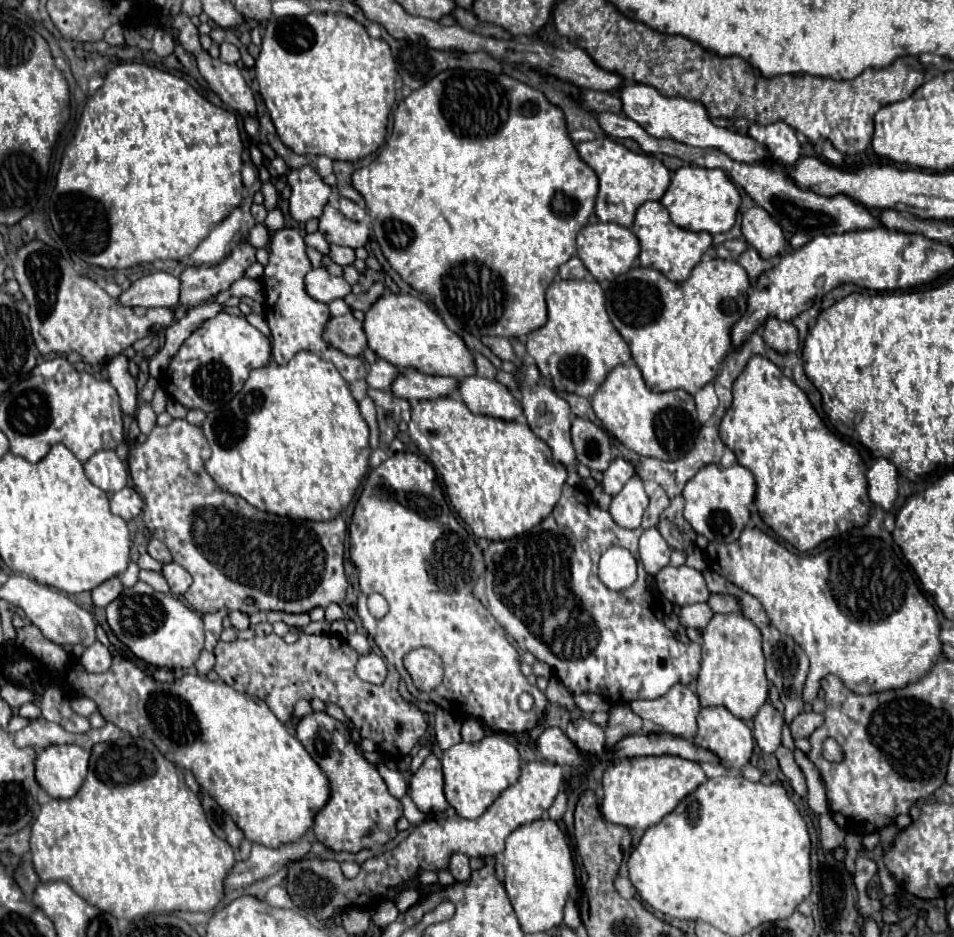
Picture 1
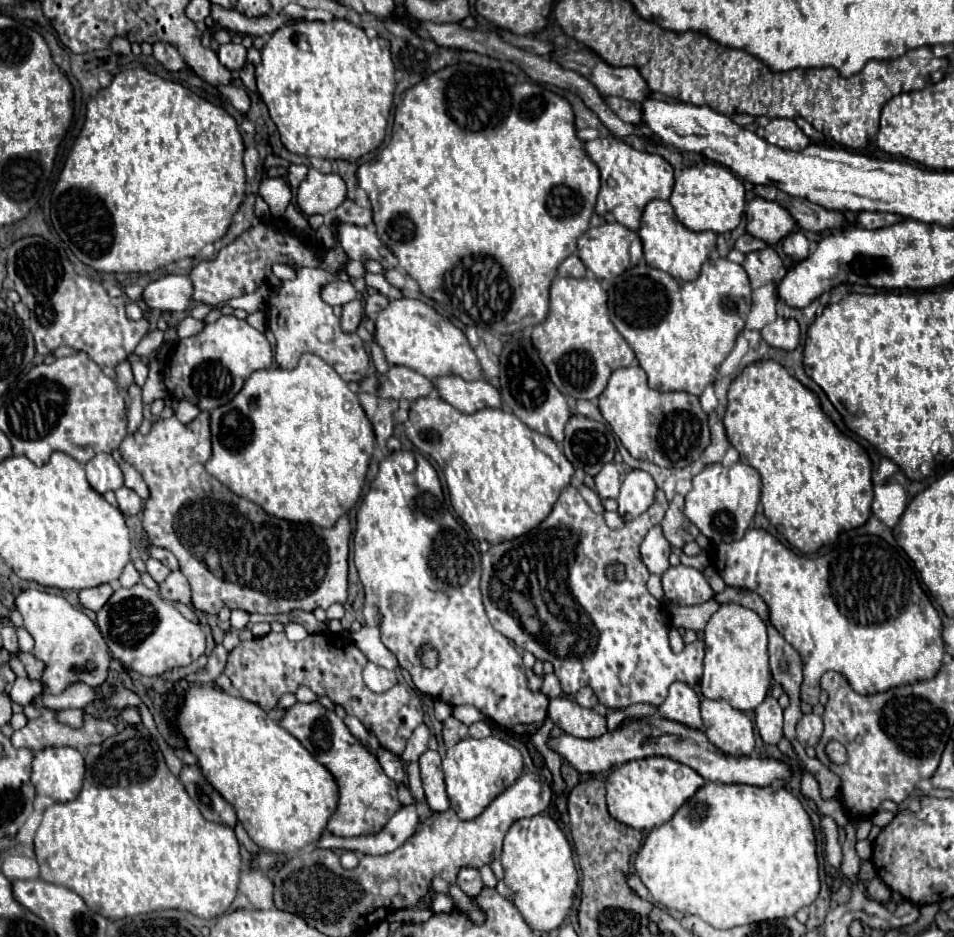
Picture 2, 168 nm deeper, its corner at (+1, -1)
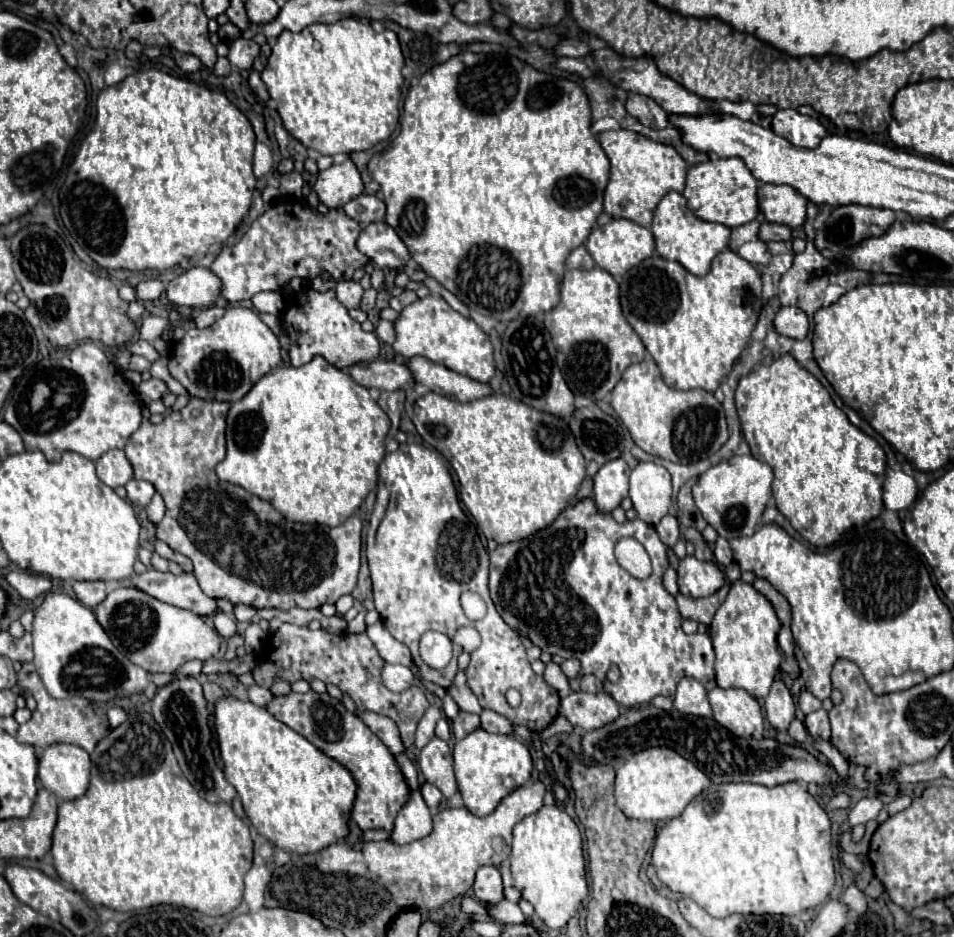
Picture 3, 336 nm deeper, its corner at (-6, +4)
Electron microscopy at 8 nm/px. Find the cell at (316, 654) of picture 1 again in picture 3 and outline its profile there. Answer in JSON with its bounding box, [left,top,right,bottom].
[253,624,429,746]

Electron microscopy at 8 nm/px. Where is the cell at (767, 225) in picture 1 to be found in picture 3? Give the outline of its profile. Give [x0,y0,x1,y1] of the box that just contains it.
[757,184,807,228]

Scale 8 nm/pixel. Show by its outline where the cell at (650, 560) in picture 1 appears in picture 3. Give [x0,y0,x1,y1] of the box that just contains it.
[657,516,679,548]

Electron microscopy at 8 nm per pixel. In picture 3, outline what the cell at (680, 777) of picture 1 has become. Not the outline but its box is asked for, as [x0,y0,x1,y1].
[615,748,709,822]

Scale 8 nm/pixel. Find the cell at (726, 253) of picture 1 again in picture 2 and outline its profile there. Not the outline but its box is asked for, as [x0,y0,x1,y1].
[736,233,768,253]

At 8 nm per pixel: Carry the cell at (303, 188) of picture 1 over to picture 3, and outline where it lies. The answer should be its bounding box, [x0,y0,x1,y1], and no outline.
[313,160,363,208]

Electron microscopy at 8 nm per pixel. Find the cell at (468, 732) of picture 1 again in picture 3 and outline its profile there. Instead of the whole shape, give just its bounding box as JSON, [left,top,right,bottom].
[481,710,513,734]

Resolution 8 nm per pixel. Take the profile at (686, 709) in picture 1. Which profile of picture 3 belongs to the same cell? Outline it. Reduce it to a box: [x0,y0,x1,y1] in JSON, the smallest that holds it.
[673,678,711,716]

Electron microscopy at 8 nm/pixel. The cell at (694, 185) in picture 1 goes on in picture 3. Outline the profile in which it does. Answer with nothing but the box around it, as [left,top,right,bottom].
[683,158,759,228]

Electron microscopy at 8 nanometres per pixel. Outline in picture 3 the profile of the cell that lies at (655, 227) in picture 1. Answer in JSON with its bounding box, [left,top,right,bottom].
[651,192,731,276]

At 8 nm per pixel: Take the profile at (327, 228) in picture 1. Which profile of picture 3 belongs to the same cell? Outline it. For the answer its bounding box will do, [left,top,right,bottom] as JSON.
[357,222,409,268]

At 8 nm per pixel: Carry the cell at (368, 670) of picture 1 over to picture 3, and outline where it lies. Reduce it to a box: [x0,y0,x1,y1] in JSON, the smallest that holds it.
[381,664,413,692]

